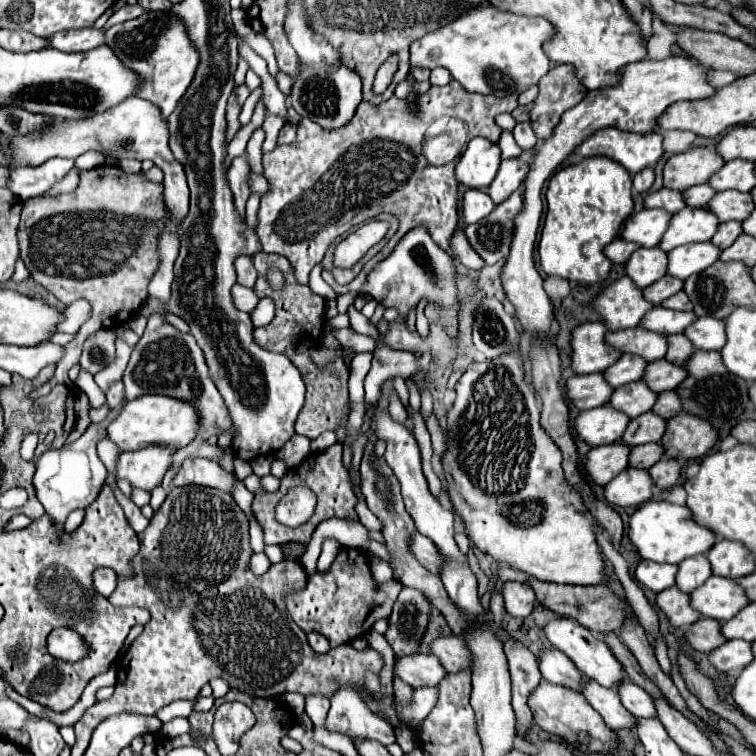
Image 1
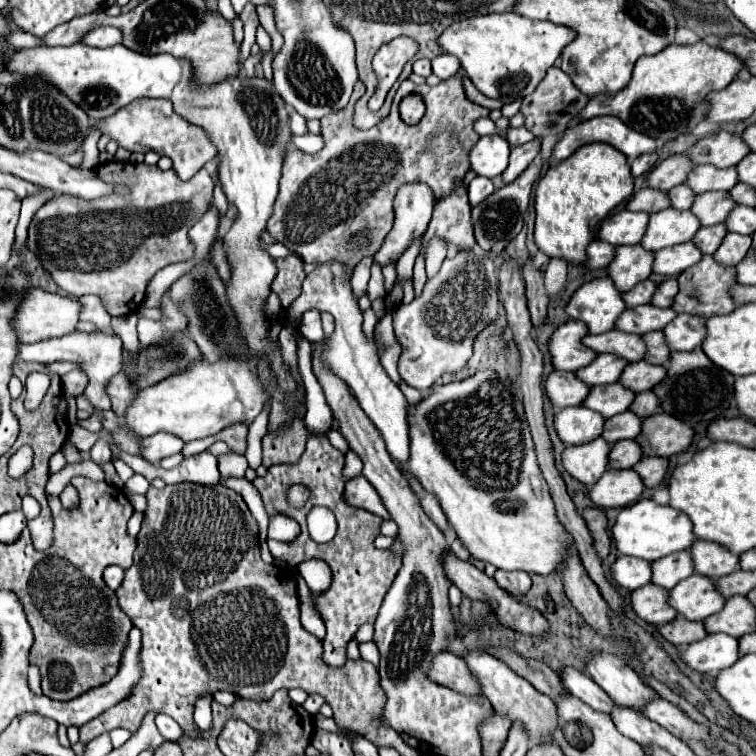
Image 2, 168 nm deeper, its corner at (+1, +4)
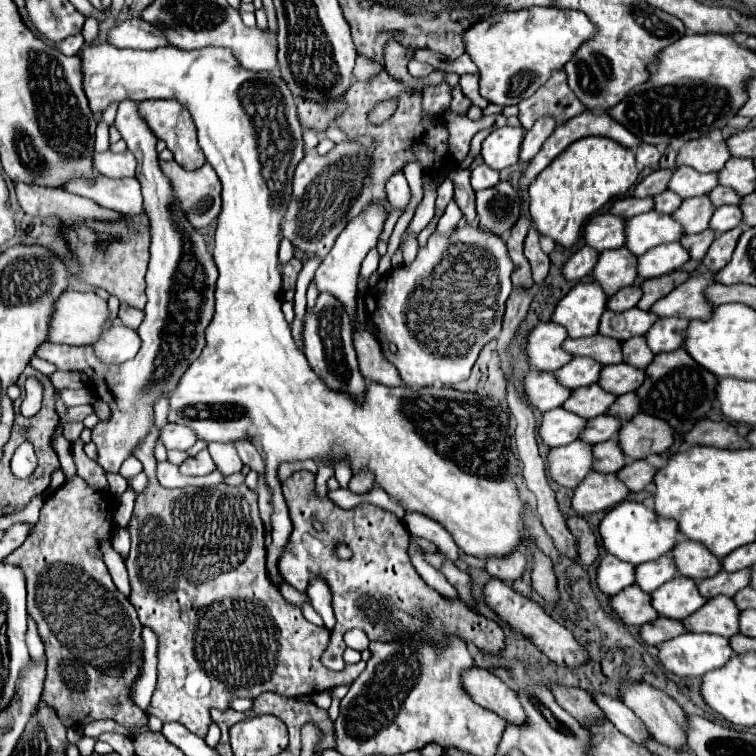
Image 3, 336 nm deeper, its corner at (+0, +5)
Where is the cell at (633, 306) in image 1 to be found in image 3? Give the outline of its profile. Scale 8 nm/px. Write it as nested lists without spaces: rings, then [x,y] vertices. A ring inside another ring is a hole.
[[[598,282],[576,284],[556,306],[552,320],[568,330],[570,338],[598,334],[600,316],[606,310],[608,296]]]

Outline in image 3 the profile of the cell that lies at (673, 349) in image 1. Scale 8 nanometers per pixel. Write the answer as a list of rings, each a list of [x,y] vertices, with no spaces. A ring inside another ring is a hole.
[[[634,336],[624,342],[624,352],[626,352],[626,364],[646,368],[654,360],[654,352],[646,344],[646,336]]]

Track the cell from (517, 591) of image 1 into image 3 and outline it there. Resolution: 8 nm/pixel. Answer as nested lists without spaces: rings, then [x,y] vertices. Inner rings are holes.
[[[522,550],[514,552],[514,556],[506,560],[486,560],[486,572],[492,578],[504,580],[504,582],[516,582],[522,578],[526,570],[526,554]]]

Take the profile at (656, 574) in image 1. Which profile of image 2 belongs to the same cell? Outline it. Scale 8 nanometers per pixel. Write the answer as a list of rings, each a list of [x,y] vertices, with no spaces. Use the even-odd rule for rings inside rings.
[[[617,557],[611,565],[611,575],[615,583],[627,591],[643,587],[651,581],[651,563],[641,561],[637,557]]]

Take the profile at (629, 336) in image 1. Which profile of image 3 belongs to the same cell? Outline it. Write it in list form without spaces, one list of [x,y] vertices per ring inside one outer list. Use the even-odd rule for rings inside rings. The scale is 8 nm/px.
[[[590,336],[590,338],[568,338],[564,342],[564,348],[570,350],[574,356],[590,356],[604,366],[608,364],[620,364],[624,360],[622,354],[622,342],[610,336]]]

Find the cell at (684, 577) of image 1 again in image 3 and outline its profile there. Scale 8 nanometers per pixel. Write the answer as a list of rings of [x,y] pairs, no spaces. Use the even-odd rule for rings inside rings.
[[[670,554],[662,556],[660,560],[652,560],[650,564],[638,564],[636,566],[636,584],[644,592],[654,592],[668,580],[672,580],[678,574],[676,562]]]

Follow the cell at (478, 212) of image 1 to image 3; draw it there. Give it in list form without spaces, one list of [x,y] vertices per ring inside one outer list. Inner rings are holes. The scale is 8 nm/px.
[[[478,164],[472,170],[472,188],[478,190],[486,190],[498,184],[498,172],[494,172],[492,168],[486,168],[486,164]]]

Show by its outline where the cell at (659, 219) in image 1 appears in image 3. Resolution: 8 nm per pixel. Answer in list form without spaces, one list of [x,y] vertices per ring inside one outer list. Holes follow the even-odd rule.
[[[598,214],[584,228],[584,240],[598,252],[626,244],[626,220],[614,214]]]

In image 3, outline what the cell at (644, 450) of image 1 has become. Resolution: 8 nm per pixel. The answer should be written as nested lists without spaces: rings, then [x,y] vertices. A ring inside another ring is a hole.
[[[608,440],[594,446],[594,470],[596,472],[618,472],[626,466],[626,454],[618,440]]]

